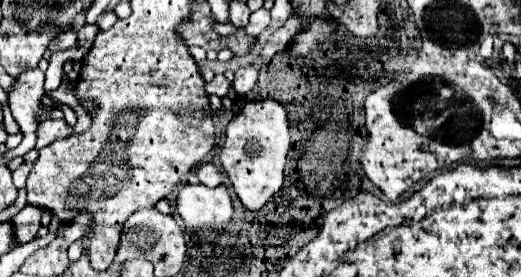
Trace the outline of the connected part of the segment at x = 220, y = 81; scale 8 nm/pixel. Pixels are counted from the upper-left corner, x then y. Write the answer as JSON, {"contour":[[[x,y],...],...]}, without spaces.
{"contour":[[[216,73],[214,79],[210,83],[206,83],[206,93],[210,95],[218,95],[218,97],[226,97],[230,91],[230,83],[222,73]]]}

